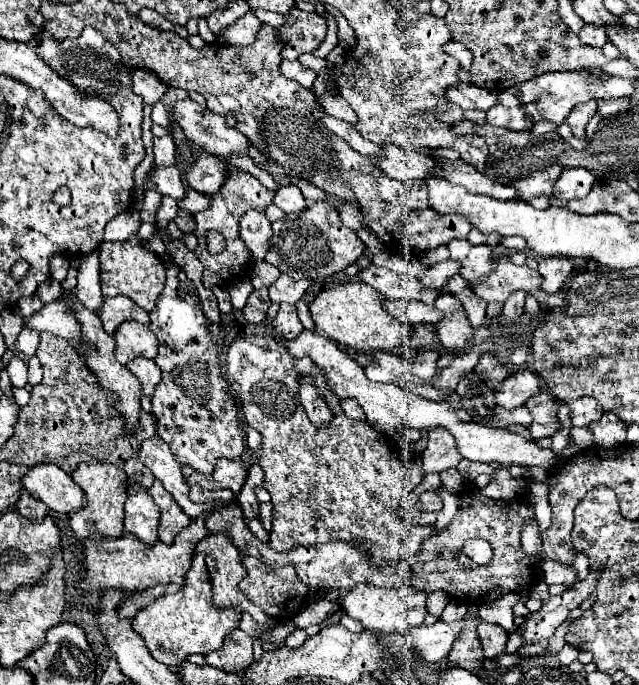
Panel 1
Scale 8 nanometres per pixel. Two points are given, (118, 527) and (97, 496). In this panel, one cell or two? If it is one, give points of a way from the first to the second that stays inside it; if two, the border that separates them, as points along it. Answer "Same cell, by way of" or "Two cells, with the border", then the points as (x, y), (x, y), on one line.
Same cell, by way of (107, 518)

